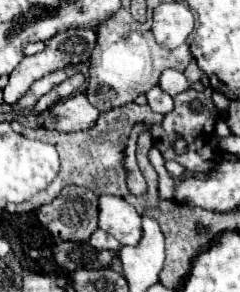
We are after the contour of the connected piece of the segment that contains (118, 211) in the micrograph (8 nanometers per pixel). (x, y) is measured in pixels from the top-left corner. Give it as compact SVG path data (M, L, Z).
M118 196L98 198L98 226L112 234L122 246L136 246L142 238L142 218L126 200Z

